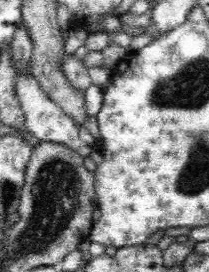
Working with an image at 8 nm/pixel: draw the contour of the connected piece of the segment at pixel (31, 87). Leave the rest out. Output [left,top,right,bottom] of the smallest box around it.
[17,75,84,150]

